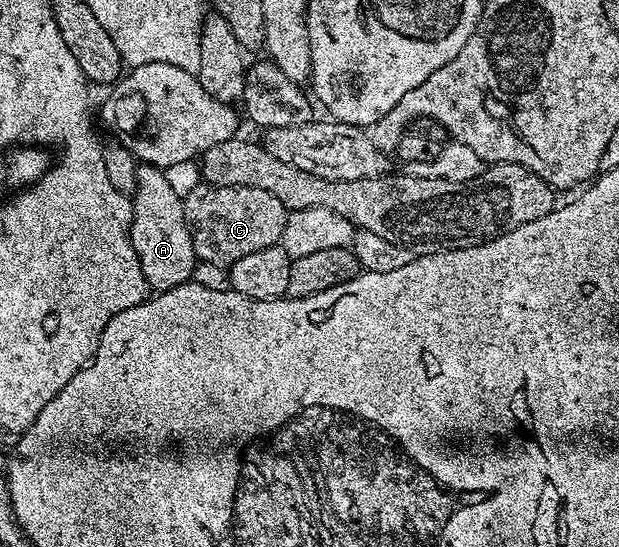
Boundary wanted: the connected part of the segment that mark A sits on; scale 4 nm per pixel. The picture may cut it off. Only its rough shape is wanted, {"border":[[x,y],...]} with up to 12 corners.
{"border":[[160,167],[134,168],[131,240],[148,286],[192,278],[197,244]]}

